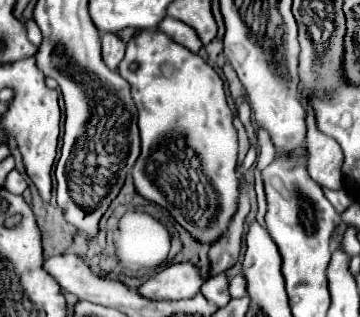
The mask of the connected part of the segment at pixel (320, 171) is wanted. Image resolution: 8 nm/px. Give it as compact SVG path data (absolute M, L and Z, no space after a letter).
M308 109L308 173L310 177L324 189L340 189L342 177L340 177L340 167L342 167L342 149L332 137L324 137L316 125L314 117Z

